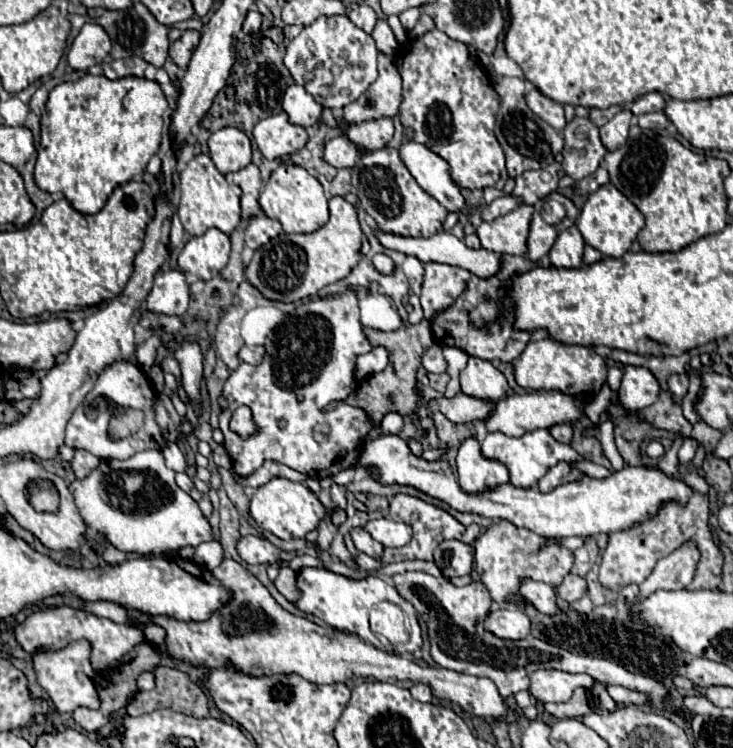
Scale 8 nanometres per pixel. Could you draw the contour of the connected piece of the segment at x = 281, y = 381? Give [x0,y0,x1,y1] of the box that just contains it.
[220,290,374,480]

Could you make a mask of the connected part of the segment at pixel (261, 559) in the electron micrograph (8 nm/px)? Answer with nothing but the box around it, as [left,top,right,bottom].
[236,536,280,564]

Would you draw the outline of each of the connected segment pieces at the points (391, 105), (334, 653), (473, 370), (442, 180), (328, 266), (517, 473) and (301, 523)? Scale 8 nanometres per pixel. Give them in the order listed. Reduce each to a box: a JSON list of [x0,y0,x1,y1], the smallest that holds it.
[[342,56,402,130],[126,558,516,722],[460,358,508,402],[400,140,466,212],[246,196,362,302],[482,430,580,488],[250,478,326,540]]

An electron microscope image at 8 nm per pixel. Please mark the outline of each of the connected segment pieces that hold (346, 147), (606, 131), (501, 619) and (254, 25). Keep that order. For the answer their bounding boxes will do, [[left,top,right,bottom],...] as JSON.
[[324,134,360,168],[600,110,632,150],[484,608,530,640],[244,10,262,34]]

